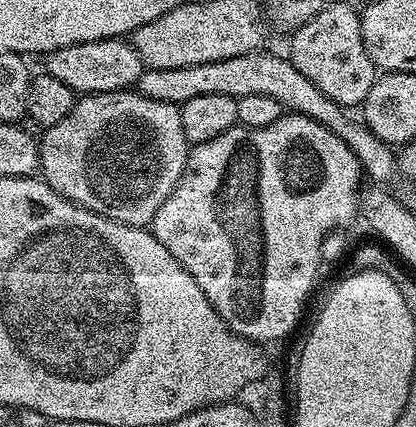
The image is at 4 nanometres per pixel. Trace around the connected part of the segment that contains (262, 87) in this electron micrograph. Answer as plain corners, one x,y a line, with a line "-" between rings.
243,54
230,60
214,60
206,64
190,64
186,68
145,68
138,76
134,87
136,93
150,100
162,100
162,104
179,106
186,100
194,100
194,96
270,96
278,100
285,111
301,114
318,124
322,124
334,136
338,136
356,154
360,169
368,174
373,183
388,184
398,174
398,154
387,142
383,142
366,125
363,117
355,109
338,104
322,92
322,88
314,88
302,72
287,57
279,58
276,54

